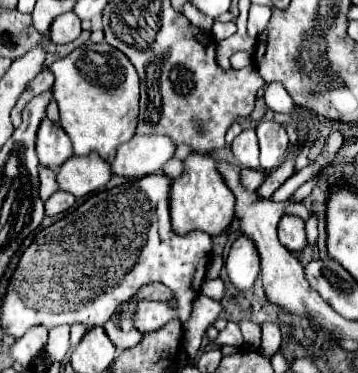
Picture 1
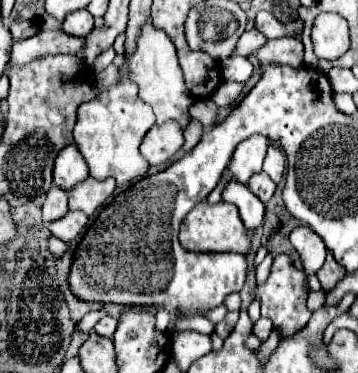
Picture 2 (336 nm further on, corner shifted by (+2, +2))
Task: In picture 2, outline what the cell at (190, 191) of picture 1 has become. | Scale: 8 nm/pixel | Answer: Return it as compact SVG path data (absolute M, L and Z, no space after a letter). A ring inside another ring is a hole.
M200 202L194 210L190 210L180 226L180 244L190 252L238 252L244 256L250 252L248 230L238 216L238 208L226 202L218 202L214 206Z

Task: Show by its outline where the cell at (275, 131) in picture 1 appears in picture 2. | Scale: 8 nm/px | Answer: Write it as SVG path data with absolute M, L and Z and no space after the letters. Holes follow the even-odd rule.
M270 146L266 160L264 160L264 172L272 178L272 182L280 182L286 168L286 156L278 146Z

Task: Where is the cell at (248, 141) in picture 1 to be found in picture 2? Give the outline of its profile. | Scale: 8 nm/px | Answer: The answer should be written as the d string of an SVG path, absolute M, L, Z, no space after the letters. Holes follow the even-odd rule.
M250 136L248 140L238 144L238 148L232 156L232 162L228 166L238 182L246 184L246 180L250 180L250 176L254 176L262 170L266 148L268 148L266 136Z

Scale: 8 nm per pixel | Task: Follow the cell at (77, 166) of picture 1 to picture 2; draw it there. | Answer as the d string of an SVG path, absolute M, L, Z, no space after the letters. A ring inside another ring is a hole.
M88 178L70 190L68 206L70 206L70 210L80 210L90 218L98 216L100 210L108 206L114 188L116 188L116 182L112 178L108 178L104 182Z

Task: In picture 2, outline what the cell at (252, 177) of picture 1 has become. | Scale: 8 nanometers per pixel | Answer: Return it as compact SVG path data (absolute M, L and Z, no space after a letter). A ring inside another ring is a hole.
M258 172L248 180L248 188L266 204L274 194L274 182L266 172Z

